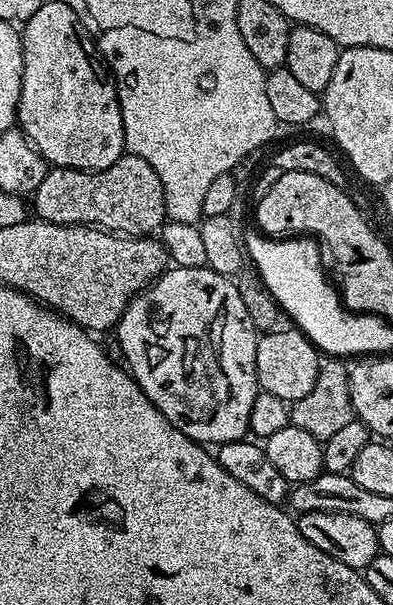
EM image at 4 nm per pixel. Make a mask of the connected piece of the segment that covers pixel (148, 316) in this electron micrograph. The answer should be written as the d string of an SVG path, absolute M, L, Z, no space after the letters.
M205 267L200 269L167 268L162 276L155 279L153 285L146 286L130 300L124 315L118 320L117 333L118 345L122 348L123 358L121 357L121 360L124 362L125 368L137 385L142 388L144 395L148 395L150 402L158 408L160 415L164 415L164 419L168 419L168 423L172 423L172 427L184 431L184 435L188 435L193 441L206 447L217 447L229 441L240 441L250 433L252 403L260 391L256 379L256 343L260 333L255 329L252 319L248 317L247 308L244 307L243 300L240 299L238 286L231 278Z

